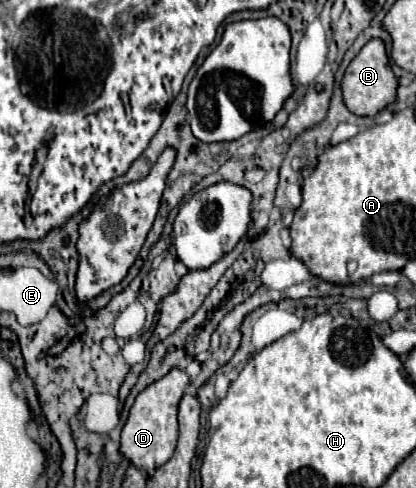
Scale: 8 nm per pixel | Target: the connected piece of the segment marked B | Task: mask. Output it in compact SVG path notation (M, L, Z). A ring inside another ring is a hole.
M369 40L361 48L361 52L351 60L351 64L343 74L341 82L343 104L357 116L375 116L395 100L395 90L397 90L397 78L391 72L383 40Z

